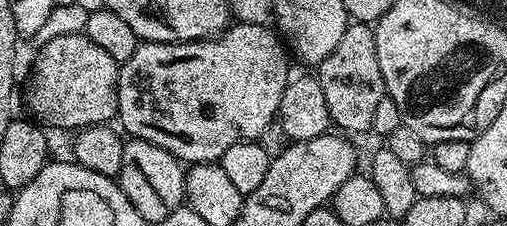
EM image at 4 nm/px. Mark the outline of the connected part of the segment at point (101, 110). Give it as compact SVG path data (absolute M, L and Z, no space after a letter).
M86 33L59 34L56 38L49 39L35 58L35 67L31 70L31 91L27 94L27 106L36 114L32 114L36 119L44 123L52 122L55 126L64 126L71 132L110 123L119 112L117 100L119 68L120 63L115 62L113 56L109 56L109 52L104 52L98 44L93 44L93 40L89 40Z

